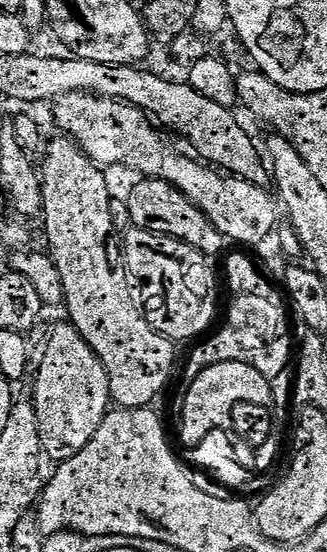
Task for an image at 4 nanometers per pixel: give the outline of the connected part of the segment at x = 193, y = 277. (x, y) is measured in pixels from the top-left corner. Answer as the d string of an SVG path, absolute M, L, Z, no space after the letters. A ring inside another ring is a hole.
M131 227L123 233L122 240L122 268L134 285L140 310L144 313L148 325L159 336L173 342L192 339L195 341L203 337L217 323L216 299L219 298L220 292L216 289L213 261L186 242L169 236L159 236L141 228Z

